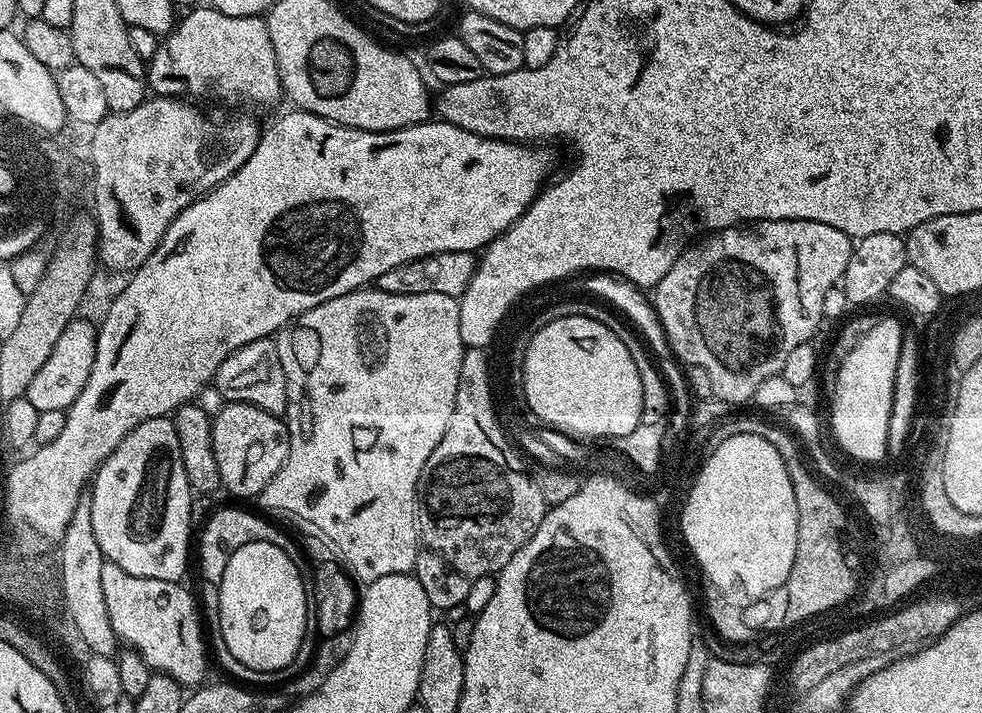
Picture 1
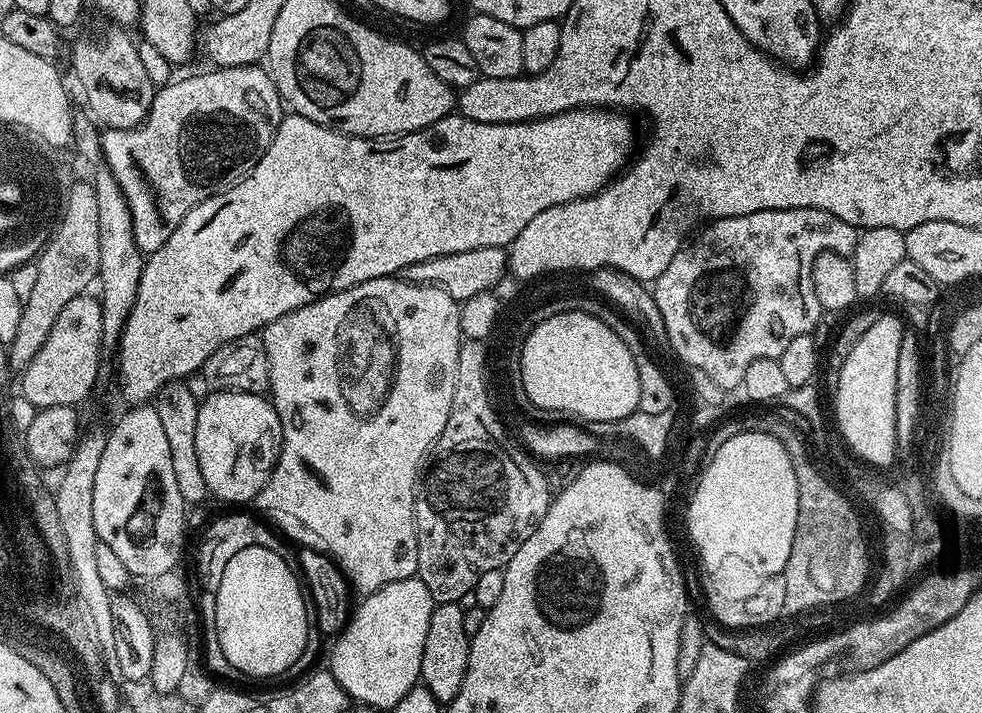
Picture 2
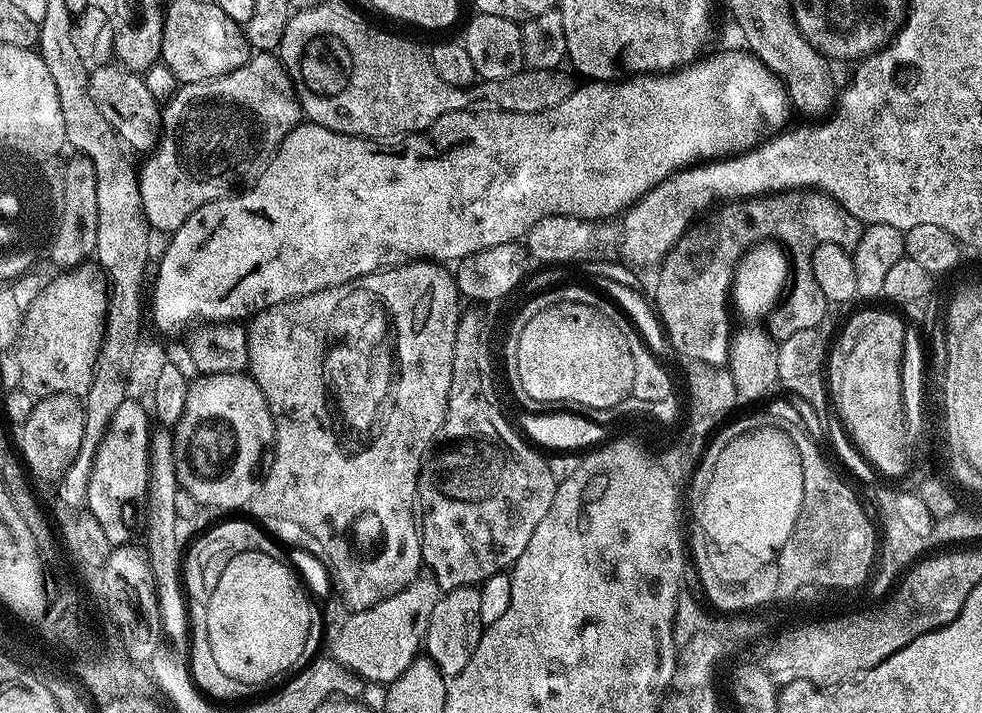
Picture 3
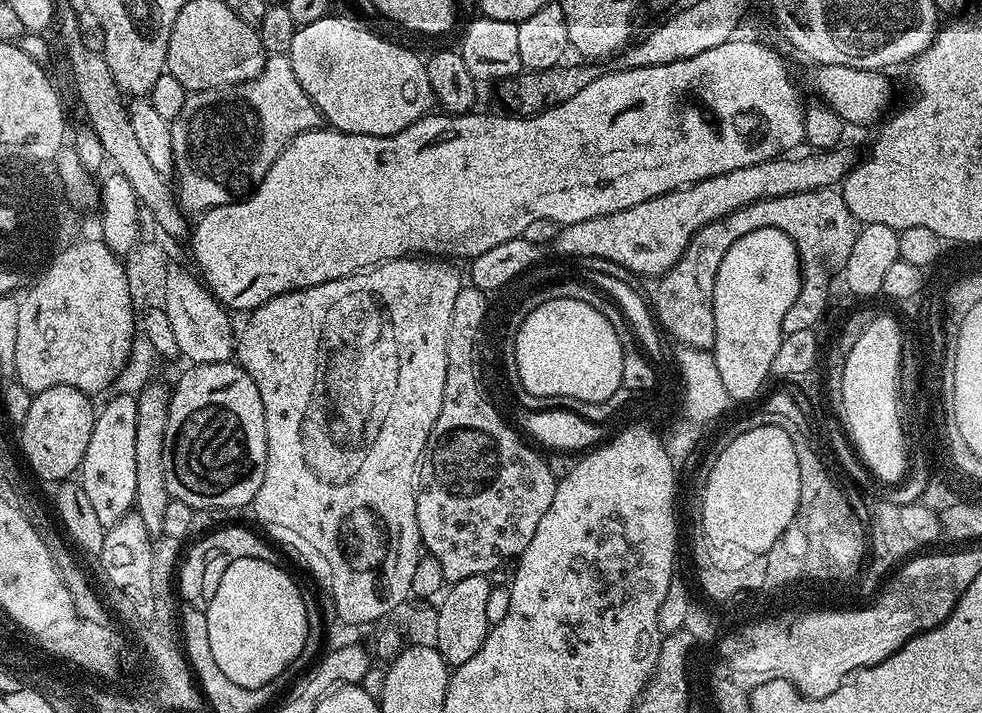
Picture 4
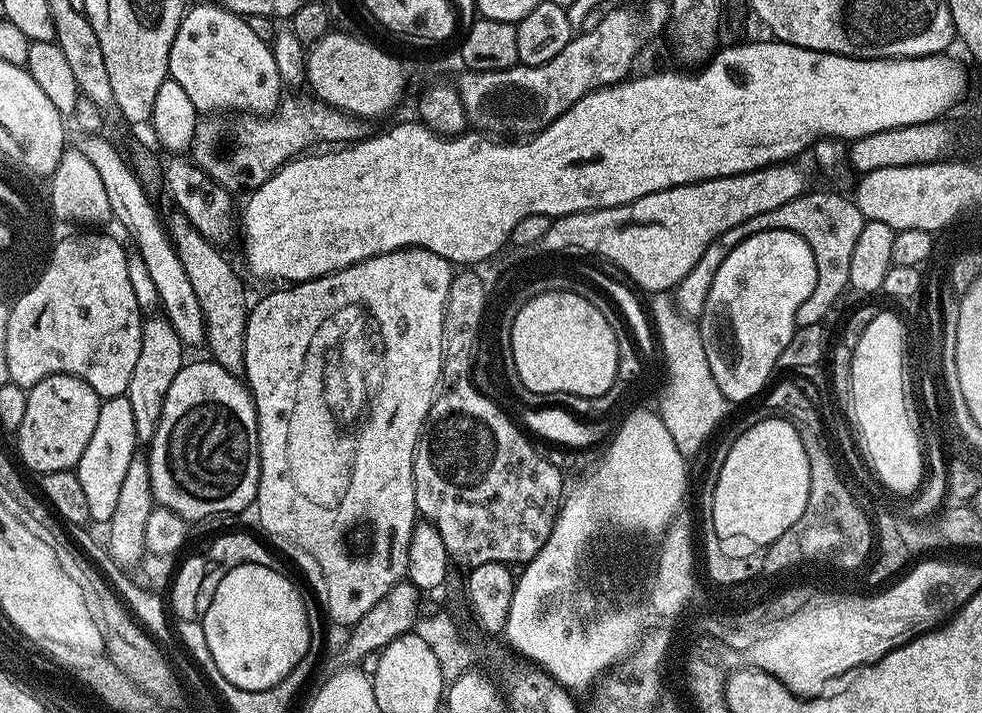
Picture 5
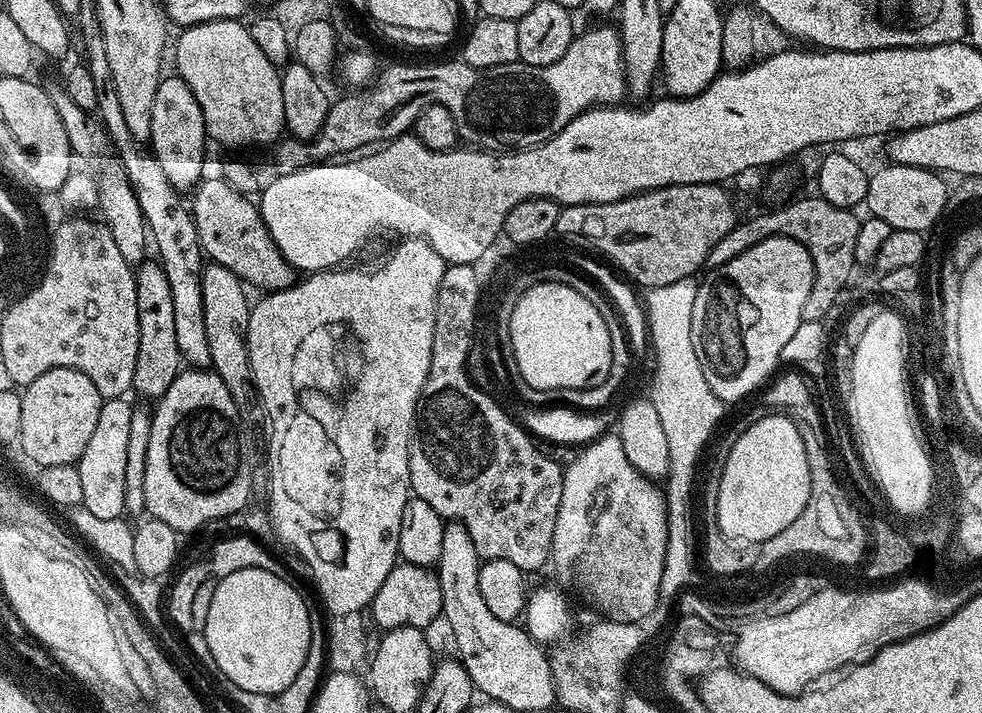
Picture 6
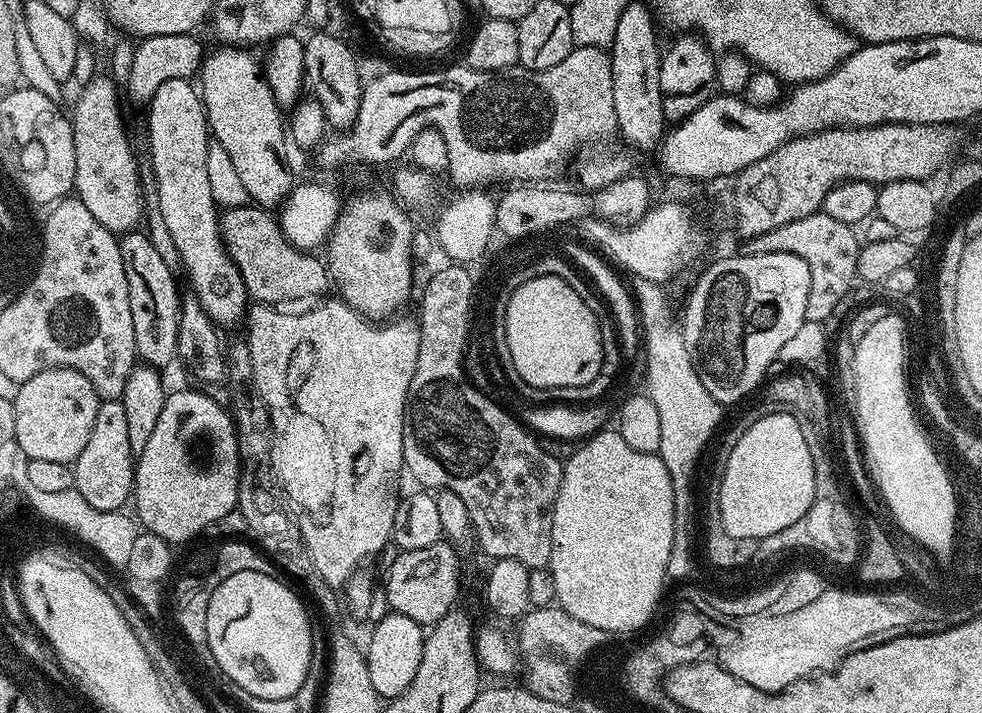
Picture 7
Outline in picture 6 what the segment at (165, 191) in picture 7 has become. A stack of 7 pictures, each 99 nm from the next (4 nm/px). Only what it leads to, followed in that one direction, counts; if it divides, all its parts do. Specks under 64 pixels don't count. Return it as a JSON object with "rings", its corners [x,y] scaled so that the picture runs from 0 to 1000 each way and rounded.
{"rings":[[[173,104],[164,111],[161,132],[157,132],[156,160],[153,164],[153,212],[161,222],[169,250],[180,266],[199,265],[208,241],[208,161],[198,132],[187,111]]]}

